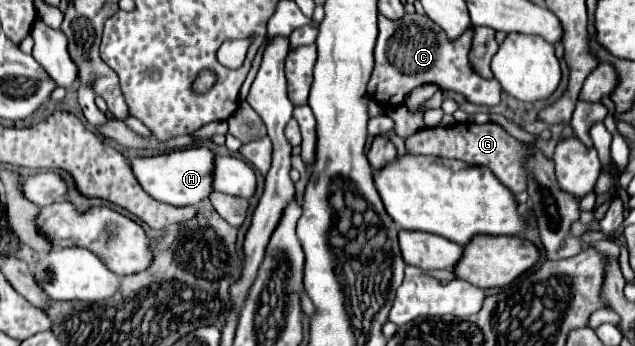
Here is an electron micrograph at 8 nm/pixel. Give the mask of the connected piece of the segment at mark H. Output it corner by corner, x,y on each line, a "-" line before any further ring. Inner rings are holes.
193,146
183,150
173,150
169,154
157,154
151,158
133,158
131,168
139,184
155,200
173,206
197,206
201,200
209,198
213,192
213,158
215,154
205,146

